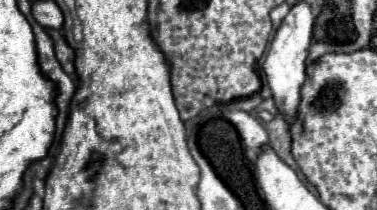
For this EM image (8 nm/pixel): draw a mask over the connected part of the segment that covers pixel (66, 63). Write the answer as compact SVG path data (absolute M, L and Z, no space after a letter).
M60 30L54 32L52 38L58 42L58 44L56 44L56 58L58 58L58 62L62 64L64 72L72 76L72 74L74 74L74 50L66 44L66 40L64 40L64 36L62 36Z

